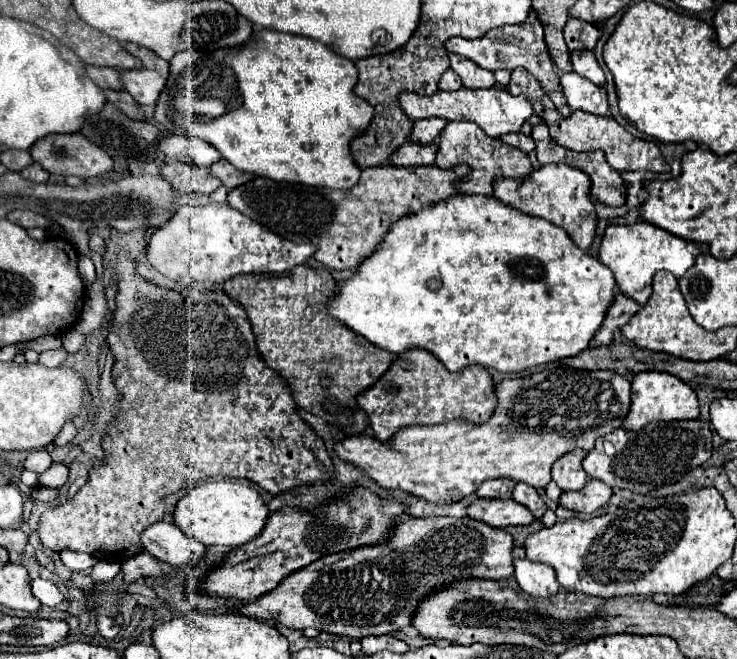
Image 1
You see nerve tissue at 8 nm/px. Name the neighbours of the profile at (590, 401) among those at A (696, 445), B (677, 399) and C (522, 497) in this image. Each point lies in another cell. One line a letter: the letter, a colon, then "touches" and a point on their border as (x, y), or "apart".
A: touches (602, 436)
B: touches (629, 405)
C: touches (530, 485)

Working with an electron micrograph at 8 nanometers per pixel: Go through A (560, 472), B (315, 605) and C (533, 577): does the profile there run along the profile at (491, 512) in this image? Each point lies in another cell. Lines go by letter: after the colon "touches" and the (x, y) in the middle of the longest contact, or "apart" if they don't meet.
A: apart
B: touches (486, 523)
C: apart

